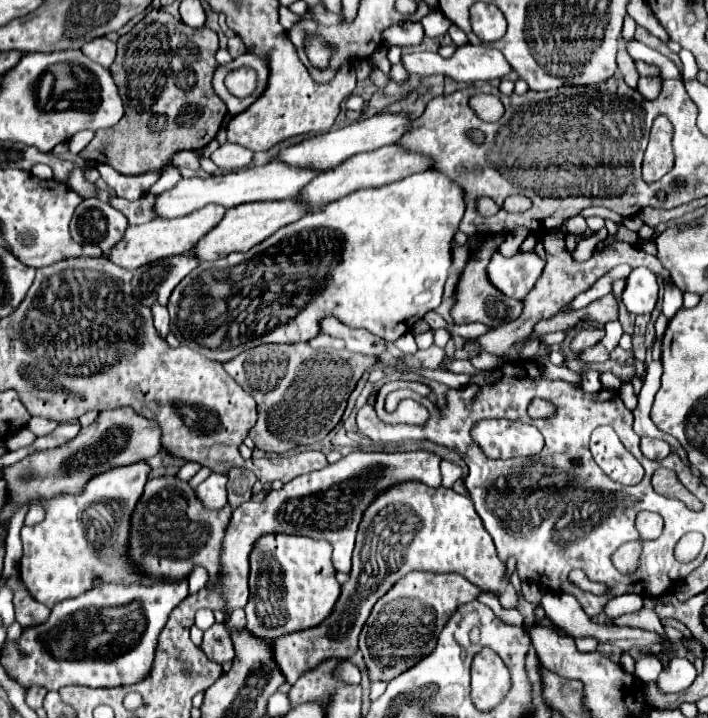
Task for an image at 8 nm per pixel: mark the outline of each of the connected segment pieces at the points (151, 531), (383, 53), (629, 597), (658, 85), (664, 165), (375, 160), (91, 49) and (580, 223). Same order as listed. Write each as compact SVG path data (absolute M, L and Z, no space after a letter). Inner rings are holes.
M166 474L160 478L150 478L144 496L134 510L130 530L130 556L140 568L156 578L188 578L194 566L204 566L208 570L208 582L212 586L222 580L222 538L232 510L234 508L230 504L226 504L224 510L202 508L194 494L194 488L178 476Z
M384 46L377 48L370 57L370 60L374 61L385 74L389 74L391 64L387 58L387 49Z
M622 594L616 598L610 598L604 606L604 614L608 618L616 618L620 614L638 612L642 608L642 596L640 594Z
M640 78L638 80L638 92L648 98L654 100L662 90L662 78Z
M658 116L654 120L650 142L644 154L642 176L650 184L664 176L674 166L674 152L672 152L672 124L666 116Z
M390 144L390 146L382 146L380 150L372 150L372 152L362 152L362 154L356 154L356 156L350 156L346 162L330 168L328 172L320 174L318 178L314 178L298 194L298 198L304 200L306 204L310 204L310 208L316 208L320 204L338 200L338 198L348 196L348 194L352 194L356 190L362 190L362 188L376 188L376 186L384 186L384 184L396 182L396 180L406 178L410 174L428 170L430 166L432 166L432 158L430 156L406 150L400 144Z
M102 36L102 38L94 38L94 40L86 42L82 46L82 52L90 60L102 64L104 68L110 68L110 64L114 62L114 56L116 56L116 44L112 40L108 40L106 36Z
M576 216L576 218L570 218L564 222L564 232L568 232L568 234L584 236L586 230L588 230L588 226L586 226L586 220L582 216Z

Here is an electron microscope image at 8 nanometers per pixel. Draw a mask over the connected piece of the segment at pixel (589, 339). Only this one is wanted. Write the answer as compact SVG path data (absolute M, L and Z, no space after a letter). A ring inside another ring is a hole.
M594 328L594 330L580 330L576 336L574 336L574 344L570 344L570 350L580 354L582 350L598 344L600 340L604 338L604 330L602 328Z

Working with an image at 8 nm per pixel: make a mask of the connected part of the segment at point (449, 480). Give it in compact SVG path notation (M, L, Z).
M444 460L444 462L442 462L442 486L450 488L460 476L462 476L462 468L460 468L460 466L456 466L456 464L450 462L450 460Z

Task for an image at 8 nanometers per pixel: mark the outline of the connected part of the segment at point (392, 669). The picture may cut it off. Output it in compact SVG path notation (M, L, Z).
M412 572L398 580L392 590L382 596L360 634L360 650L368 666L370 682L390 682L398 674L414 666L434 646L436 634L450 618L450 610L458 604L476 600L480 588L462 578L460 574L434 574L434 572Z

